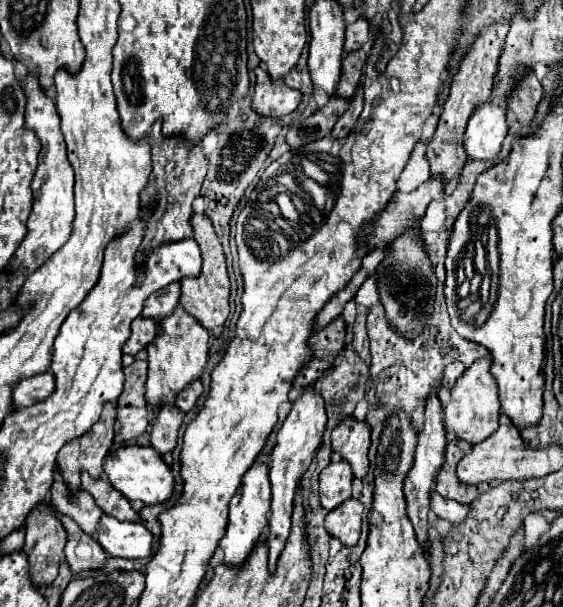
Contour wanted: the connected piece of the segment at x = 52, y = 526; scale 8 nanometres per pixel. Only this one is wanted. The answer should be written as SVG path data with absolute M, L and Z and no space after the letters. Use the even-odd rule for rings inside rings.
M40 502L40 506L34 506L34 510L28 514L26 530L34 534L34 536L28 536L28 546L32 548L27 554L32 566L30 570L32 582L38 588L44 588L58 574L58 564L64 558L66 530L60 518L54 516L54 512L46 502ZM40 564L48 564L46 570L34 570L34 568L40 568Z

